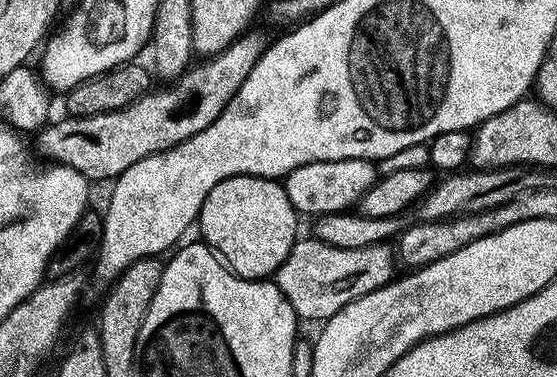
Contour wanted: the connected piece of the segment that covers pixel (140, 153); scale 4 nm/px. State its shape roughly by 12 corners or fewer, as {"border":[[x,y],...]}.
{"border":[[273,33],[229,48],[122,110],[38,133],[90,182],[206,130]]}

